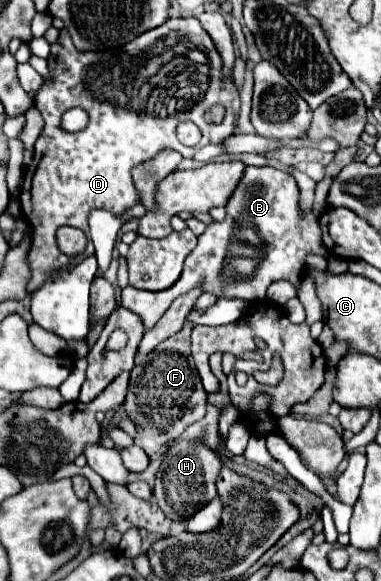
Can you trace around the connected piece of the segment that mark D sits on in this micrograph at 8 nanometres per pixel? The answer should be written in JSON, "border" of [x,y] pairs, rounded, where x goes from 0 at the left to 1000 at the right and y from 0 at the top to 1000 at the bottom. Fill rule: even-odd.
{"border":[[[509,28],[493,31],[493,52],[483,52],[478,34],[441,34],[331,79],[278,90],[205,90],[178,55],[163,52],[157,72],[136,76],[126,114],[136,138],[115,141],[89,172],[121,217],[94,244],[89,279],[63,293],[52,334],[63,375],[84,389],[84,420],[73,430],[84,475],[73,503],[110,492],[147,461],[173,461],[215,448],[215,441],[184,444],[152,430],[147,396],[157,389],[210,392],[231,410],[220,441],[241,441],[249,430],[234,410],[236,361],[268,358],[315,372],[362,351],[367,341],[341,303],[357,282],[394,275],[425,255],[457,255],[483,272],[504,272],[514,255],[577,248],[614,227],[630,189],[630,162],[614,138],[583,127],[577,93]],[[572,176],[593,182],[588,210],[541,213],[541,186]],[[199,182],[231,193],[231,213],[210,227],[178,231],[157,220],[157,200],[168,189]],[[472,207],[504,207],[530,224],[520,251],[493,255],[467,244],[457,224]]]}

